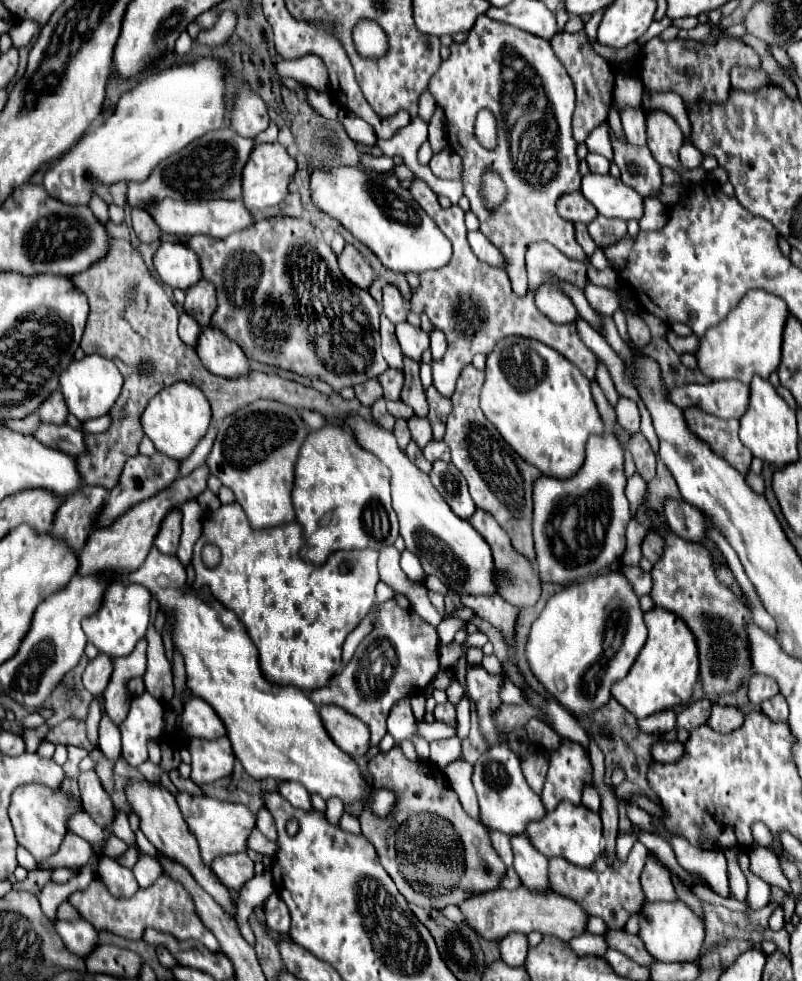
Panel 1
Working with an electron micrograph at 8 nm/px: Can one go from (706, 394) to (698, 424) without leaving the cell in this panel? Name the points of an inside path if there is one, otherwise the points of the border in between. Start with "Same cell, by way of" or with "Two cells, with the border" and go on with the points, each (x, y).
Two cells, with the border (685, 405), (697, 405), (705, 412), (717, 416), (717, 418), (725, 420), (737, 419), (740, 421)

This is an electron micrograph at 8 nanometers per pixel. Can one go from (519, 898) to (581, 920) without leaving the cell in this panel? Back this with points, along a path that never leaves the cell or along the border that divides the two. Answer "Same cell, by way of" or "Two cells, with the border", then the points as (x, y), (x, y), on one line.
Same cell, by way of (557, 921)

